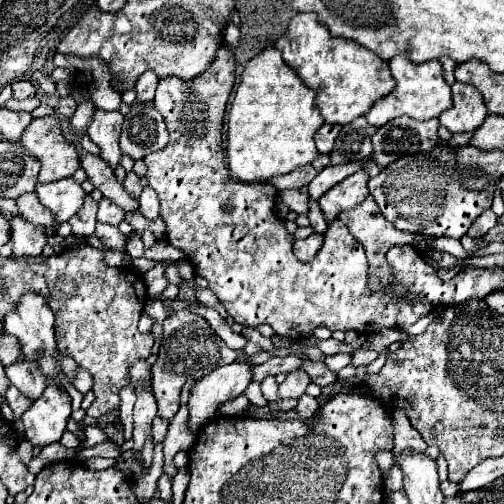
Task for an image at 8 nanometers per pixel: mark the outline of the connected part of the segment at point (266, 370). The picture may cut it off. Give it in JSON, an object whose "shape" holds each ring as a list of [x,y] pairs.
{"shape":[[[287,355],[287,357],[271,357],[267,363],[263,365],[257,365],[257,369],[251,369],[253,371],[253,381],[261,383],[265,377],[269,375],[277,375],[277,373],[291,373],[295,369],[299,369],[301,361],[305,357],[301,355]]]}

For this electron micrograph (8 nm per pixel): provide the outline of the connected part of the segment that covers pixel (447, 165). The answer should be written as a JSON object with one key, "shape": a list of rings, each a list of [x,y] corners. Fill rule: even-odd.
{"shape":[[[439,143],[429,153],[407,155],[393,161],[381,173],[369,179],[369,193],[375,197],[383,217],[401,231],[421,233],[427,237],[453,237],[461,239],[471,227],[473,219],[487,211],[493,201],[495,183],[487,183],[481,191],[467,189],[459,169],[455,149],[447,143]]]}

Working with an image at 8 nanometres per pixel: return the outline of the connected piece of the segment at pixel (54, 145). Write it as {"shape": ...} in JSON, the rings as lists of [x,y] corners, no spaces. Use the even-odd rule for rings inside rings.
{"shape":[[[59,115],[33,119],[21,137],[21,145],[41,163],[39,183],[71,177],[79,169],[75,147],[61,133]]]}

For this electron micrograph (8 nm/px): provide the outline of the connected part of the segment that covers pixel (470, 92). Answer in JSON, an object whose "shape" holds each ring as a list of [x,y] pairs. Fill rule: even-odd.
{"shape":[[[455,81],[453,107],[439,115],[441,125],[447,127],[451,133],[467,133],[467,131],[475,131],[485,117],[487,117],[487,109],[483,103],[483,95],[473,85]]]}

